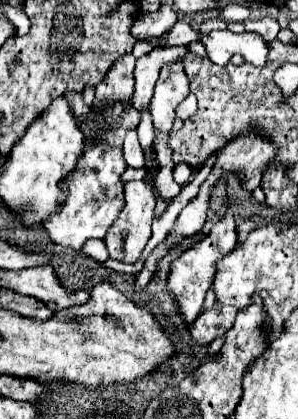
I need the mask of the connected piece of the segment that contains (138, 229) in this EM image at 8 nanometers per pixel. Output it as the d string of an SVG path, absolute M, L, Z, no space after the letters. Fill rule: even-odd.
M147 169L145 179L139 183L125 183L125 207L119 213L119 219L109 227L105 237L105 245L109 249L111 259L119 259L123 263L135 263L151 237L151 221L155 215L155 195L153 195L153 171Z

